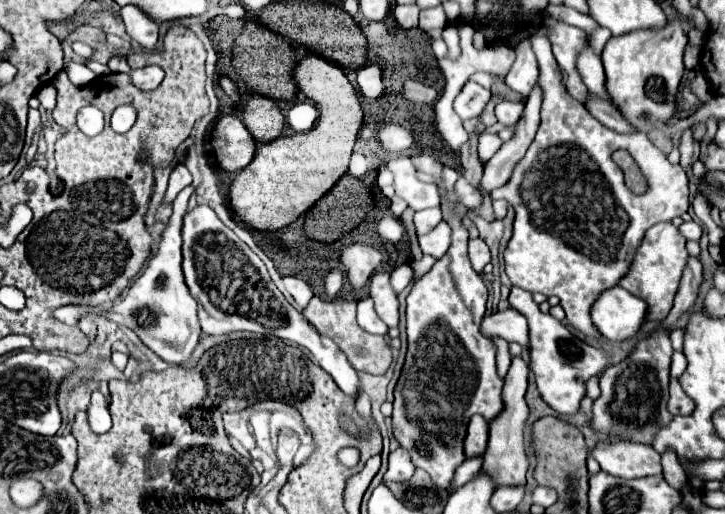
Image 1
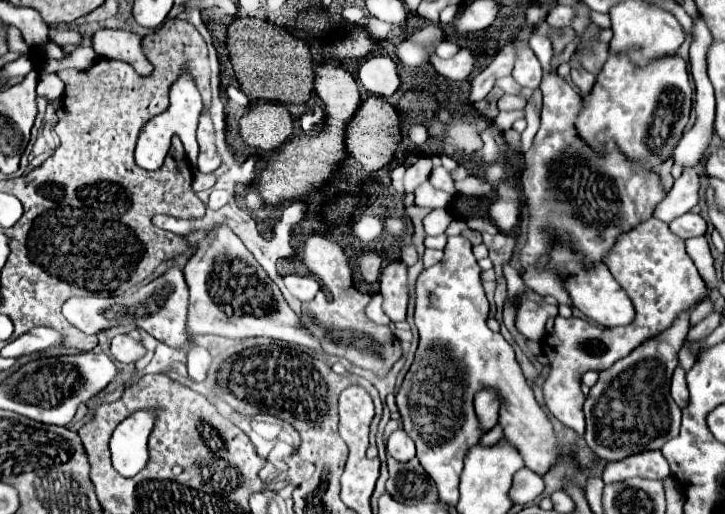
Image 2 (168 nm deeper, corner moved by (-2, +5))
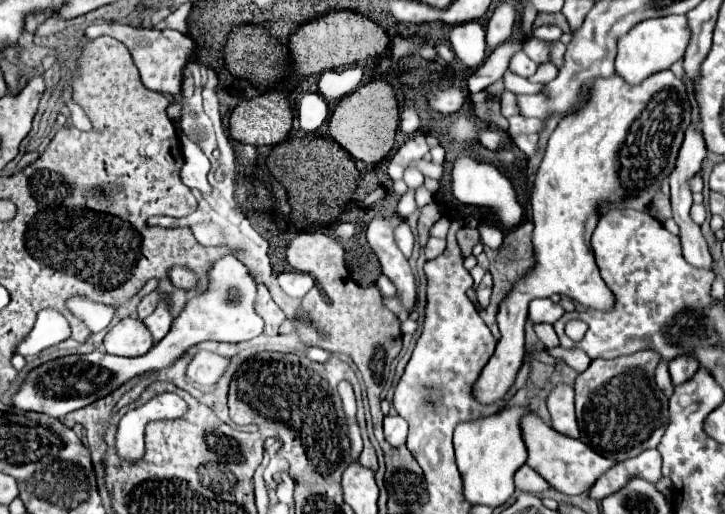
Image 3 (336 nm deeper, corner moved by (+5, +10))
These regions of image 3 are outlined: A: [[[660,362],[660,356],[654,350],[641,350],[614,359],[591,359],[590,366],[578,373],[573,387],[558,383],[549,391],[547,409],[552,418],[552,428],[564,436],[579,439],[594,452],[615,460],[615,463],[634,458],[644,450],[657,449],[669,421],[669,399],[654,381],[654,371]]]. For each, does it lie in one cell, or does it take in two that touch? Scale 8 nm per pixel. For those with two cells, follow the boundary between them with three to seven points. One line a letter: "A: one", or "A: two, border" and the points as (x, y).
A: two, border (573, 387), (574, 415), (579, 438)

